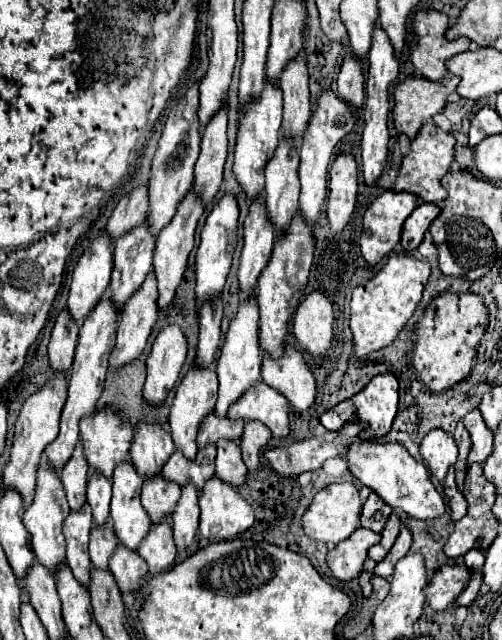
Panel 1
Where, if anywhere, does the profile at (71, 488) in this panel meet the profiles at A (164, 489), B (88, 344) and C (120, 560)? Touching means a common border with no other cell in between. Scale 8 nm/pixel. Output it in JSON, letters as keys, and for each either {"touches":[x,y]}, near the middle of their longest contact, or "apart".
{"A":"apart","B":{"touches":[70,457]},"C":"apart"}

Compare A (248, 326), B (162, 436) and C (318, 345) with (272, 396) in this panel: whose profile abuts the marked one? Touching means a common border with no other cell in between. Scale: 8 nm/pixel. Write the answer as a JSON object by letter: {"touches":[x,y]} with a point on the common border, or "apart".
{"A":{"touches":[241,397]},"B":"apart","C":"apart"}

